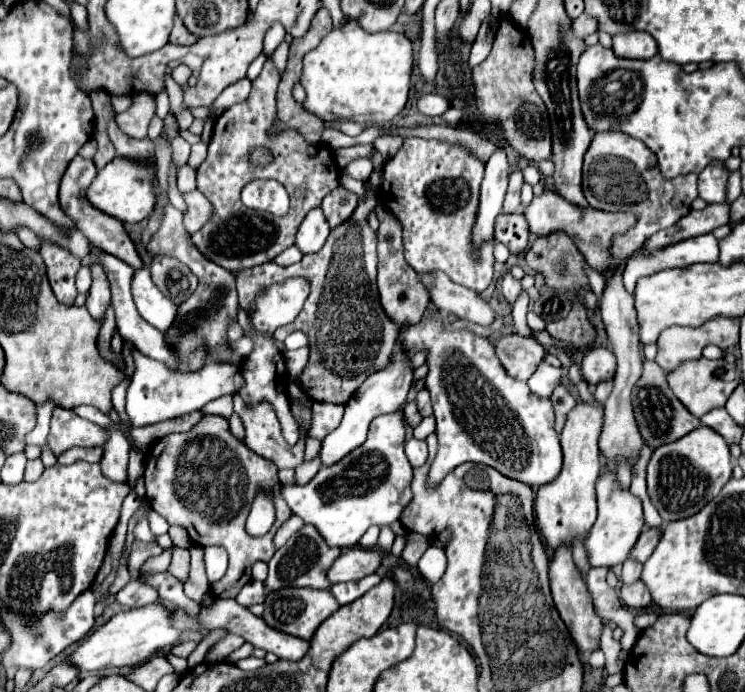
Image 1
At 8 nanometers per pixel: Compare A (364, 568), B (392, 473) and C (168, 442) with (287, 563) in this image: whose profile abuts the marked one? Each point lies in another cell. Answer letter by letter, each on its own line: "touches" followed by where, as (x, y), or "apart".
A: touches (329, 567)
B: touches (322, 537)
C: touches (272, 556)

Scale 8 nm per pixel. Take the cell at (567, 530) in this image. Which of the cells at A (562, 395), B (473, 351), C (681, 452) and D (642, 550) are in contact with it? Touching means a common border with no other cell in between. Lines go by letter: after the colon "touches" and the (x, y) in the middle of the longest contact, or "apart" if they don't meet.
A: touches (566, 417)
B: touches (561, 467)
C: apart
D: apart

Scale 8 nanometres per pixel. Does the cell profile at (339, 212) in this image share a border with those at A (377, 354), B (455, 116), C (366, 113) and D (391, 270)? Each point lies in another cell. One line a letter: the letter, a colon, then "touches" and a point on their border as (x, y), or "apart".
A: touches (350, 215)
B: apart
C: apart
D: apart

